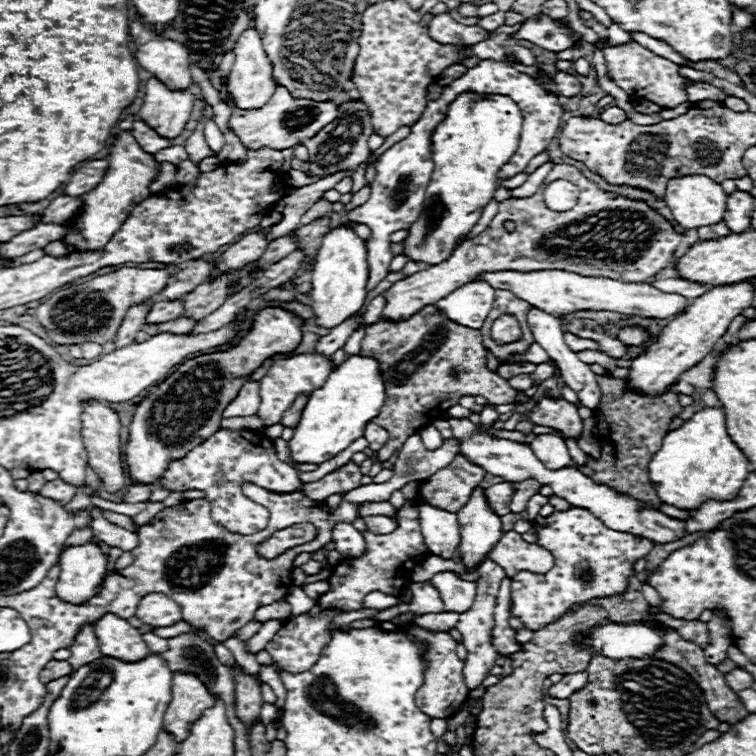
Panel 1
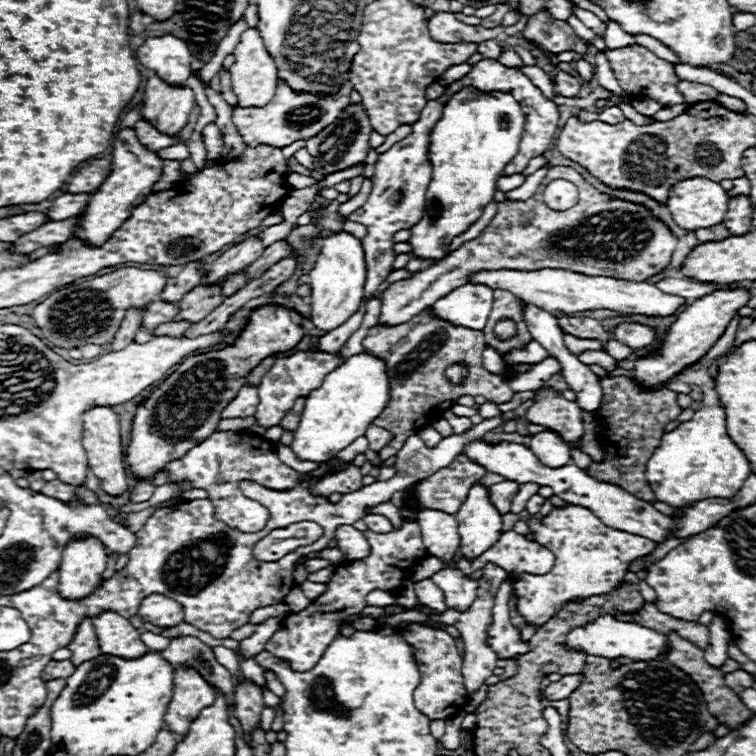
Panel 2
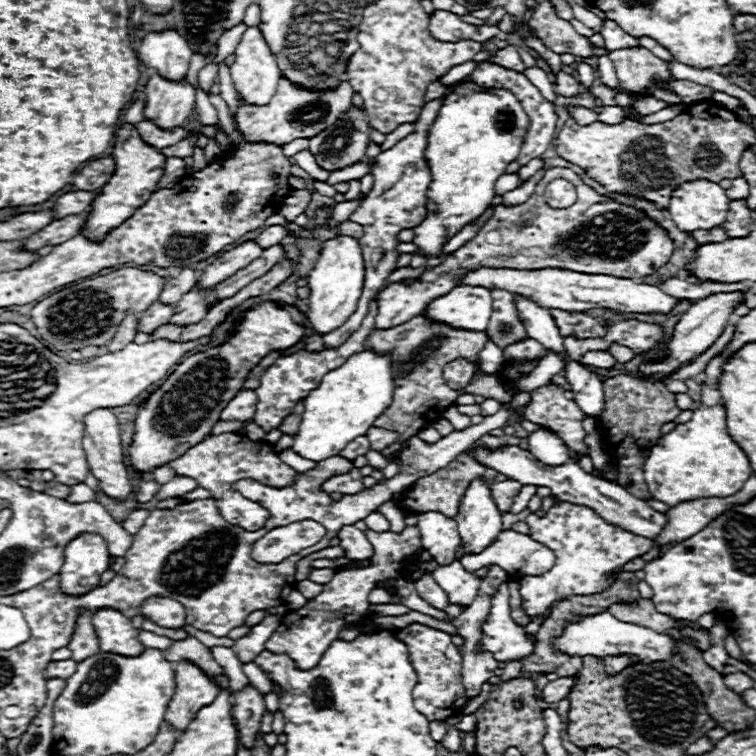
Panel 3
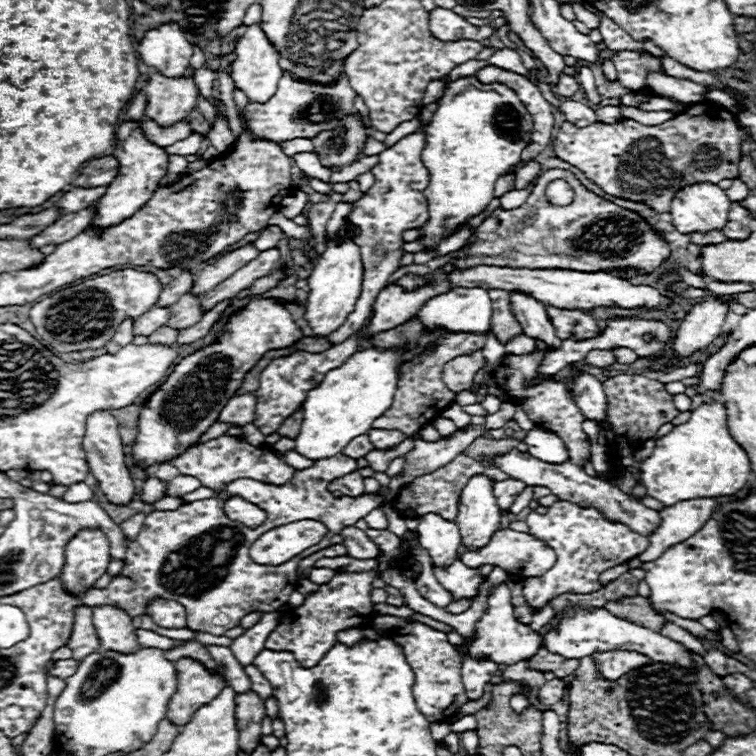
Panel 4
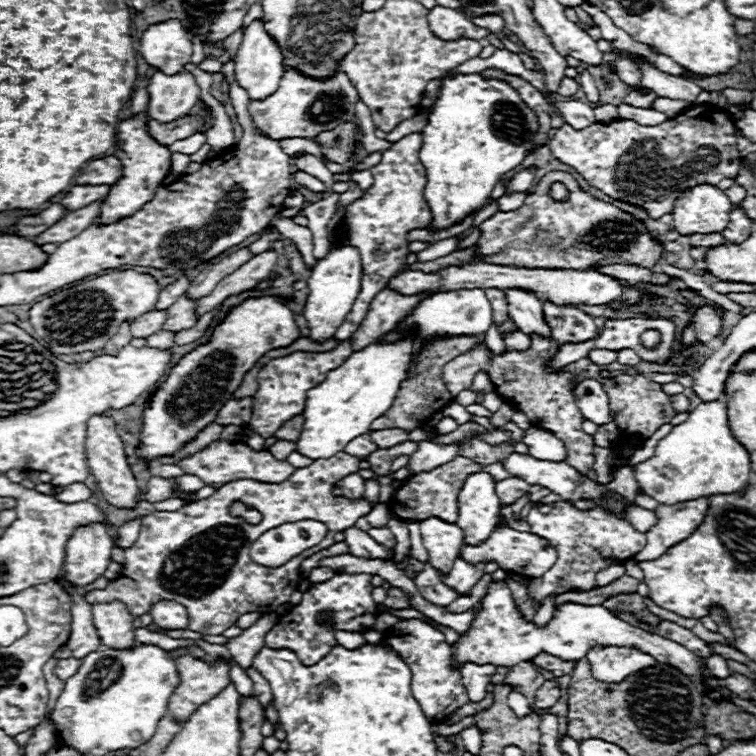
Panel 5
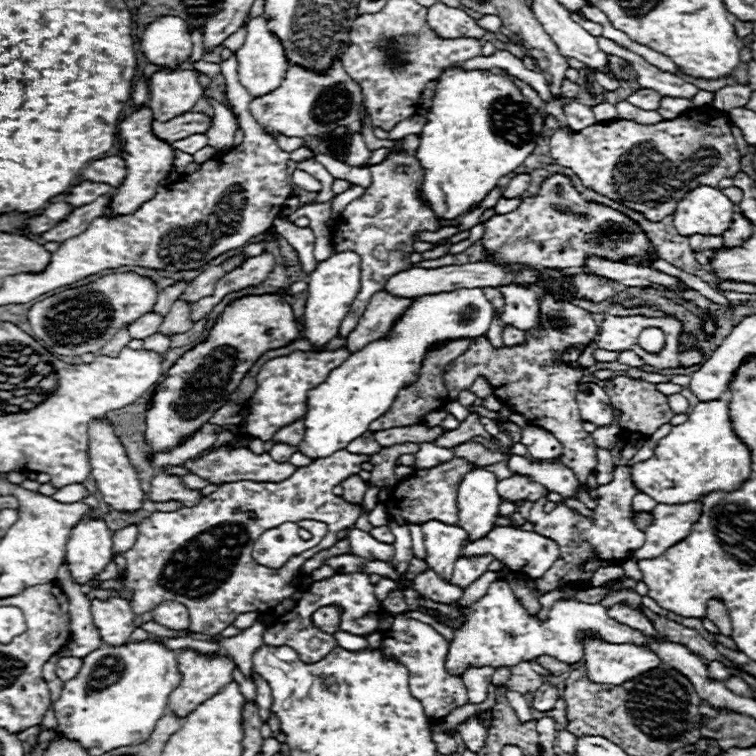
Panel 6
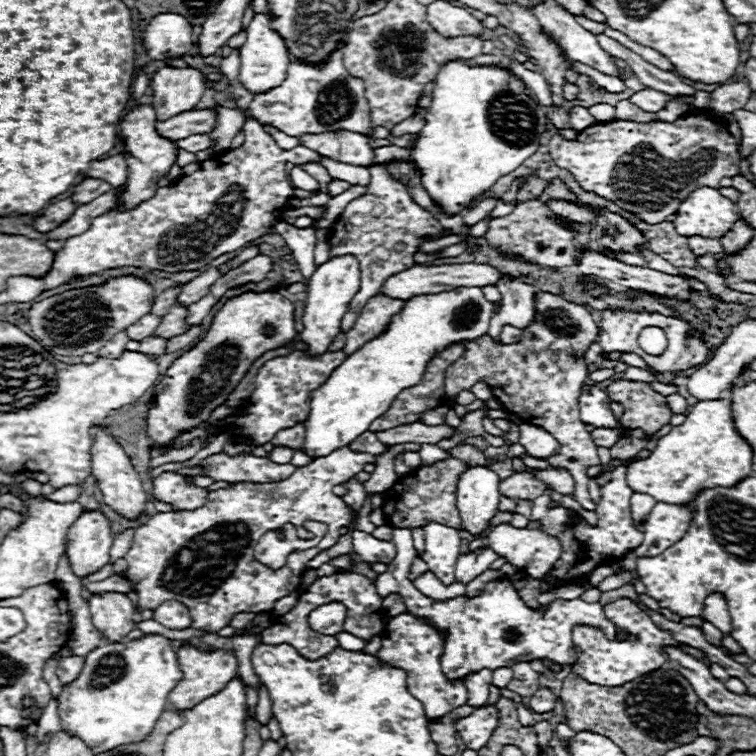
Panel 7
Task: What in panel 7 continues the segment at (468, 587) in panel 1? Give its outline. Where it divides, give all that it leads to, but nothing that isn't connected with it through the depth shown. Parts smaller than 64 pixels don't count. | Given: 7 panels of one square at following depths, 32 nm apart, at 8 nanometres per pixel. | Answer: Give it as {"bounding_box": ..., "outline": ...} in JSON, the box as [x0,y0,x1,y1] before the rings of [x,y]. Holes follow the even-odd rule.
{"bounding_box":[454,550,498,584],"outline":[[[492,550],[462,554],[462,556],[458,558],[458,562],[456,562],[454,582],[462,582],[462,584],[472,582],[476,576],[480,576],[484,570],[488,570],[490,564],[492,564],[496,558],[498,558],[498,556],[496,556]]]}

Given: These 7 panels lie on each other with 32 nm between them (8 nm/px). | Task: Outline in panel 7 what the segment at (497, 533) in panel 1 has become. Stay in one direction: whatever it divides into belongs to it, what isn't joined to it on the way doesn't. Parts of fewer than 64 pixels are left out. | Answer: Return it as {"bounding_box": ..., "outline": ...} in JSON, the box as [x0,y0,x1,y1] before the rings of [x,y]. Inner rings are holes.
{"bounding_box":[456,466,500,536],"outline":[[[472,466],[460,476],[456,496],[466,532],[476,536],[490,528],[490,520],[496,516],[500,502],[498,482],[498,474],[488,470],[488,466]]]}

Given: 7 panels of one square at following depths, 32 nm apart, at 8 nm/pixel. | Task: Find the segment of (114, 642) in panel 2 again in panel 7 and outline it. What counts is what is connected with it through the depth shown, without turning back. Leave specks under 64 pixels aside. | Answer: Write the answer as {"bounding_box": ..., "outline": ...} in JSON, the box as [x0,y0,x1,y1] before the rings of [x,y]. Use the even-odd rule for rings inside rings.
{"bounding_box":[88,592,136,642],"outline":[[[106,592],[102,596],[92,596],[88,604],[94,626],[108,642],[122,642],[126,634],[136,628],[132,620],[132,602],[124,594]]]}

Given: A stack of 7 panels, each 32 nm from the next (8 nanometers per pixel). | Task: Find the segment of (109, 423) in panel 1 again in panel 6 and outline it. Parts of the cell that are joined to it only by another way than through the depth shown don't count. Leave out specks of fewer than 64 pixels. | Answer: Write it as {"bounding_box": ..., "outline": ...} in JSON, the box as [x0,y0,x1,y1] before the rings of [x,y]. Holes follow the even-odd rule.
{"bounding_box":[88,420,144,512],"outline":[[[92,420],[88,436],[90,436],[90,442],[88,442],[90,468],[92,468],[92,476],[96,478],[98,490],[104,496],[104,502],[116,510],[136,512],[142,506],[144,492],[140,488],[140,480],[138,480],[132,464],[128,462],[124,446],[118,442],[118,436],[114,434],[114,428],[110,426],[108,420]]]}

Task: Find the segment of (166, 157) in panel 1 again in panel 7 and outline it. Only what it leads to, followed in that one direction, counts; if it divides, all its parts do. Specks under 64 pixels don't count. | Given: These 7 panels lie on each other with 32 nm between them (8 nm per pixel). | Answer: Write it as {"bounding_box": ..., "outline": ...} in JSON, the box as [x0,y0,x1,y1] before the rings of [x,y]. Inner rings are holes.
{"bounding_box":[176,134,210,152],"outline":[[[192,134],[190,138],[184,138],[184,140],[178,140],[176,146],[180,150],[188,150],[188,152],[198,152],[198,150],[204,150],[204,148],[210,148],[210,138],[208,134]]]}

